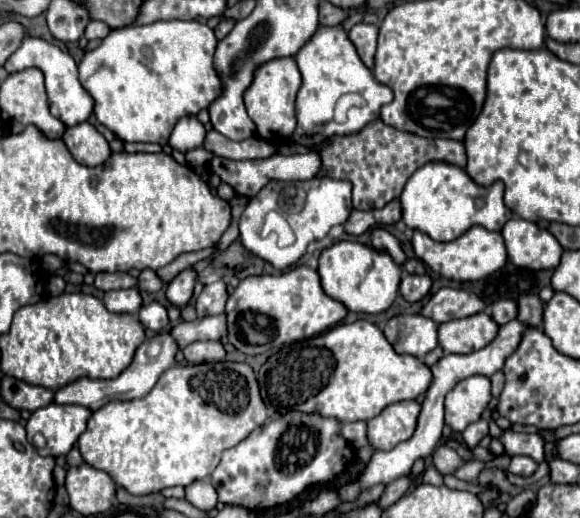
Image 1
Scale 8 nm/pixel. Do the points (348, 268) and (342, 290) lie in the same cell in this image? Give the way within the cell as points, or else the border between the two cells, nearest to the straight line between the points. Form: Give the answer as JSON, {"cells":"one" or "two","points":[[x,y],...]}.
{"cells":"one","points":[[349,279]]}

